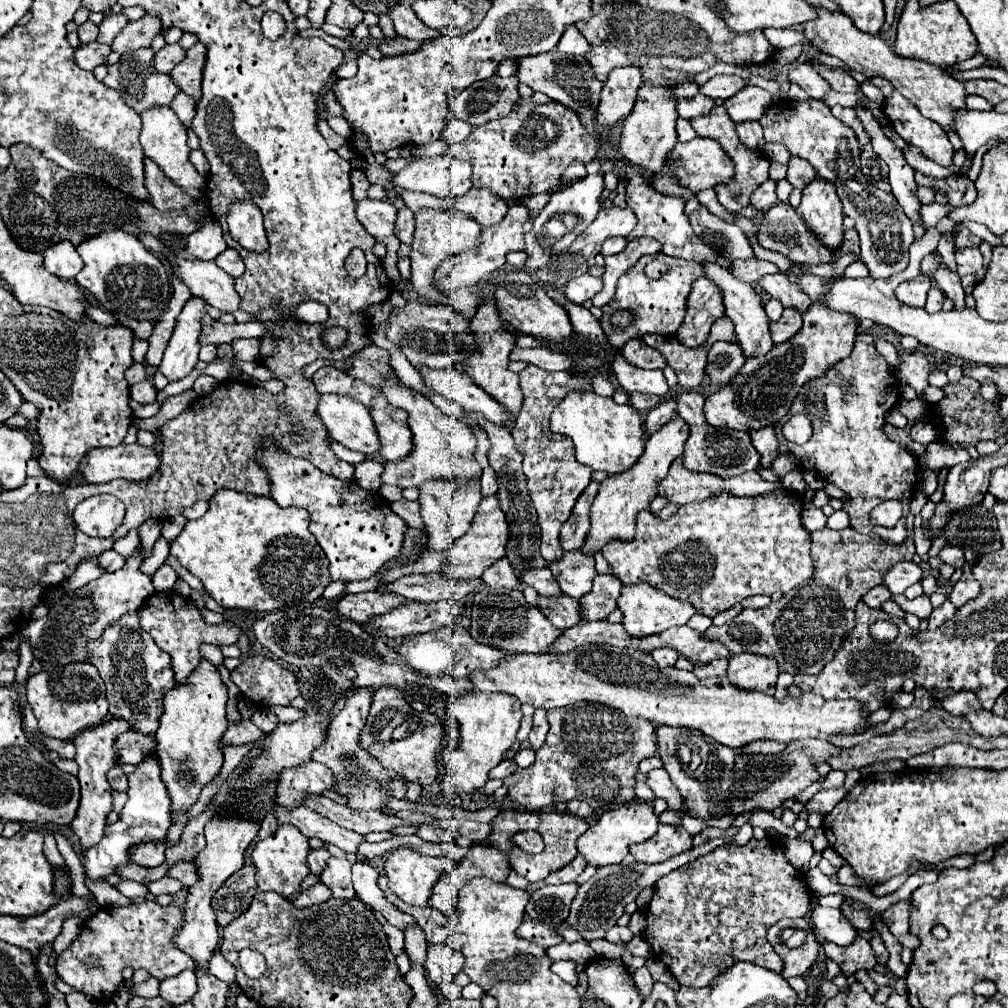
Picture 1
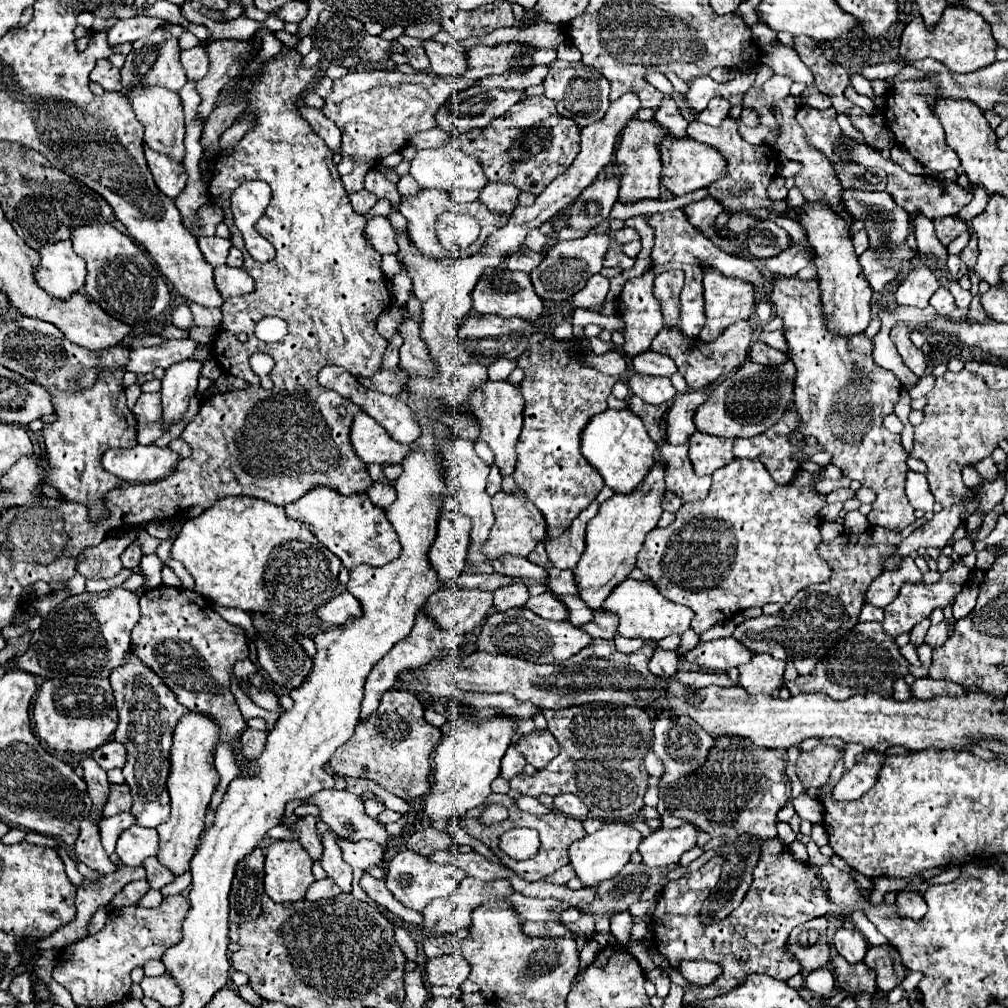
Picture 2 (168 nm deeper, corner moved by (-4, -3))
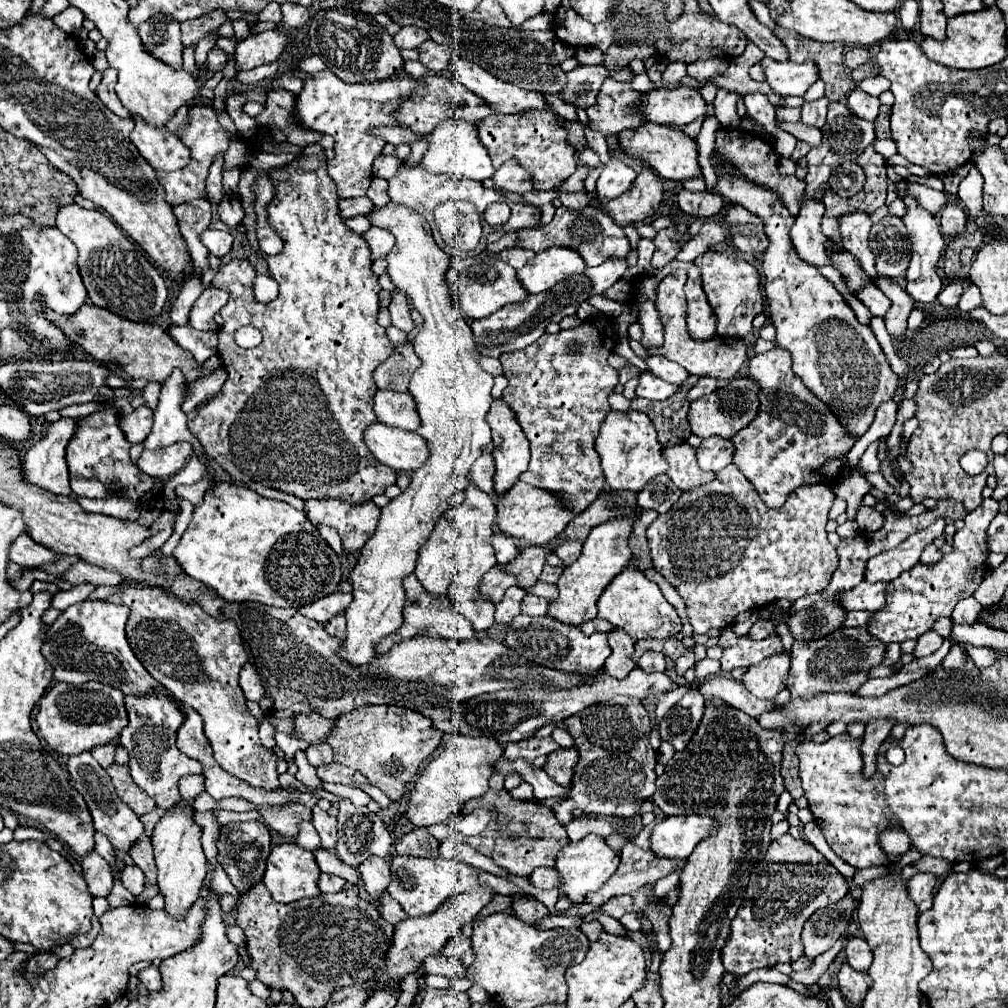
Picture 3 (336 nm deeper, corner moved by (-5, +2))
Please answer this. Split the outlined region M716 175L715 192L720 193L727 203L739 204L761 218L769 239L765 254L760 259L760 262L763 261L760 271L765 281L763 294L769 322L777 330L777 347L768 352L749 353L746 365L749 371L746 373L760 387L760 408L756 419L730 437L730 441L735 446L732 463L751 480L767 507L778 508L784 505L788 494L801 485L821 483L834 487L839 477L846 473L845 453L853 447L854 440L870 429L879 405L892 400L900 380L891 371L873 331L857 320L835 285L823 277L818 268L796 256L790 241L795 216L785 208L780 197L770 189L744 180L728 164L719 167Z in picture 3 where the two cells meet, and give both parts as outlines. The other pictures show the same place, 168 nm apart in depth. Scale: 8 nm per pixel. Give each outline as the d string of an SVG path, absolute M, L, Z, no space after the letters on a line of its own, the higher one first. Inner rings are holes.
M728 164L719 167L716 175L715 192L720 193L727 203L745 207L747 211L761 218L765 224L769 245L760 259L760 262L763 261L763 269L760 265L760 271L765 281L763 294L769 322L772 322L777 330L776 346L791 353L793 373L815 395L816 399L827 405L836 420L839 420L846 436L850 436L854 440L859 439L870 429L879 405L892 400L900 382L898 375L891 371L889 362L887 362L873 331L869 326L865 326L857 320L853 309L847 305L847 301L837 291L835 285L823 277L818 268L808 265L805 261L800 260L799 256L796 256L795 248L792 248L790 241L790 229L795 221L795 216L785 208L780 197L770 189L760 188L759 185L744 180L744 177L737 175Z
M773 348L768 352L749 353L746 371L760 387L760 408L756 419L747 428L741 429L730 437L735 446L732 463L739 466L745 477L751 480L760 499L770 508L783 506L788 494L801 485L814 483L828 484L834 487L839 477L846 473L843 457L853 447L854 439L846 436L839 420L827 408L826 404L815 398L815 395L803 385L792 370L792 355L782 348Z

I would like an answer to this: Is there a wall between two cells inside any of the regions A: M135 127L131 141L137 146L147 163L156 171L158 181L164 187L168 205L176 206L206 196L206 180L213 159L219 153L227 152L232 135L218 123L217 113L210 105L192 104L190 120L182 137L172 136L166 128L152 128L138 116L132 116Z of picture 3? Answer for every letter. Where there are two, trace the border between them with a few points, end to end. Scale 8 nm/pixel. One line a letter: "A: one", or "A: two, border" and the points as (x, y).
A: two, border (180, 138), (190, 151), (190, 161), (185, 167), (171, 172), (156, 171)

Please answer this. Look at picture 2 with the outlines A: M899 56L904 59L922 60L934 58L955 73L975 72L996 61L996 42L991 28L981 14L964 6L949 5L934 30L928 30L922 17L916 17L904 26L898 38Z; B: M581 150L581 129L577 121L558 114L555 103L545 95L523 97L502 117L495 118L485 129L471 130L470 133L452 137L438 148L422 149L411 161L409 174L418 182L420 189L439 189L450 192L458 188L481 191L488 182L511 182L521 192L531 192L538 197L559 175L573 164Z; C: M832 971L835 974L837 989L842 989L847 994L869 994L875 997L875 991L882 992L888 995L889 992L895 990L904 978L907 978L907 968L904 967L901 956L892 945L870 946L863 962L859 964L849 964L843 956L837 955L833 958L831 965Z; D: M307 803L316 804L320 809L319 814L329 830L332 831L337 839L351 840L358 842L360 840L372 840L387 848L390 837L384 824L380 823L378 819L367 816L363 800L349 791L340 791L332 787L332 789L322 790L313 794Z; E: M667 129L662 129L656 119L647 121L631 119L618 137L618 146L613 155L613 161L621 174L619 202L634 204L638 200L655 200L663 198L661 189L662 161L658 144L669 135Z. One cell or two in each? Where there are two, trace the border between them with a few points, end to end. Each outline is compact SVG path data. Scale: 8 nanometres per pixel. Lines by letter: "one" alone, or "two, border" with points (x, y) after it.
A: one
B: two, border (457, 137), (458, 144), (469, 155), (473, 155), (476, 158), (489, 180)
C: two, border (863, 961), (874, 972), (874, 984), (877, 989)
D: one
E: one

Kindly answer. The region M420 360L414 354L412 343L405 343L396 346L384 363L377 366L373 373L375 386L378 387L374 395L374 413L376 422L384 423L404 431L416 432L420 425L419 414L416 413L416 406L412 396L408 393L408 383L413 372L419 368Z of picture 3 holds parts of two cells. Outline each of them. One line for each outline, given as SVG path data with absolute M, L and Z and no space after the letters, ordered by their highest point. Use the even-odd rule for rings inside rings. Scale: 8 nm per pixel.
M412 343L396 346L391 356L375 369L375 386L381 390L408 392L408 383L419 366L420 360L414 354Z
M378 389L374 395L376 422L404 431L416 432L420 425L419 414L408 392Z

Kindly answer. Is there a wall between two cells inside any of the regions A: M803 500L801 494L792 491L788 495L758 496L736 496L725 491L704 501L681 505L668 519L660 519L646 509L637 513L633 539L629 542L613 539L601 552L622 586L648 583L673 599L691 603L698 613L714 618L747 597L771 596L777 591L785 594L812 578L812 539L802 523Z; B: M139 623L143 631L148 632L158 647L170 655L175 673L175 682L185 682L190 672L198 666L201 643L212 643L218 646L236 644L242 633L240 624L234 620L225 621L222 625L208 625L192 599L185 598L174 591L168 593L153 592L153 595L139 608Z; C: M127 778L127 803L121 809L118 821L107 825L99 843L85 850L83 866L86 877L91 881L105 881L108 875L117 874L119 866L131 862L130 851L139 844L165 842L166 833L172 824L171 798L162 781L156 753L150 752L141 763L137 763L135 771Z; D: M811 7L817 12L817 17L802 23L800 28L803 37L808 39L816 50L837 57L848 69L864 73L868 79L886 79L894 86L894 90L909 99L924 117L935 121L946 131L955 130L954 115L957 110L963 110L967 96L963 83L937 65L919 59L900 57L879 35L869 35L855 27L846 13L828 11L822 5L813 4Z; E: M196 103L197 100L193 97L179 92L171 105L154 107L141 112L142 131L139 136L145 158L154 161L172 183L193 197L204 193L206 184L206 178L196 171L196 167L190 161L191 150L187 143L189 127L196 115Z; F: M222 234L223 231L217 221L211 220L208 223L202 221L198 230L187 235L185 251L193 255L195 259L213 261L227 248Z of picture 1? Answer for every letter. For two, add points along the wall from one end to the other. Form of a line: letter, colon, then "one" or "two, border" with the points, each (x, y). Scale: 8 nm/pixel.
A: one
B: one
C: one
D: one
E: two, border (169, 105), (177, 118), (188, 128)
F: one

